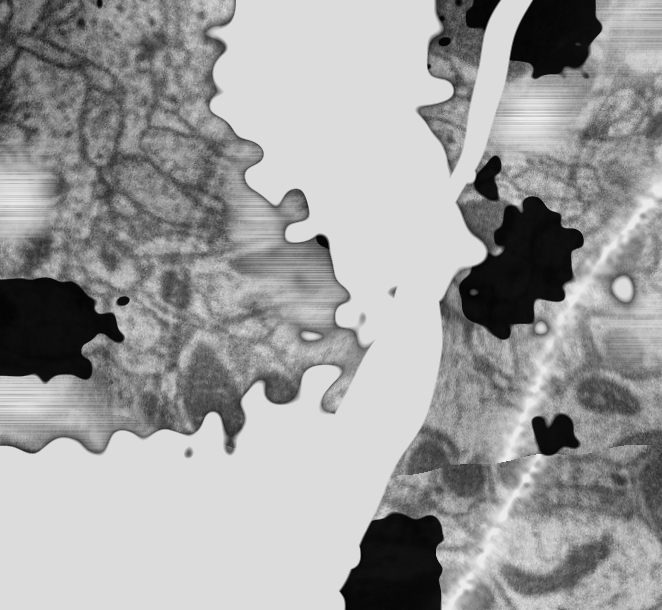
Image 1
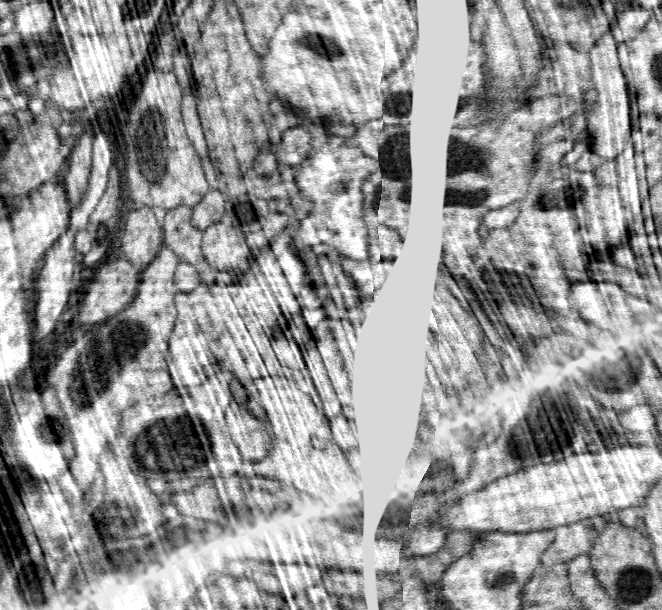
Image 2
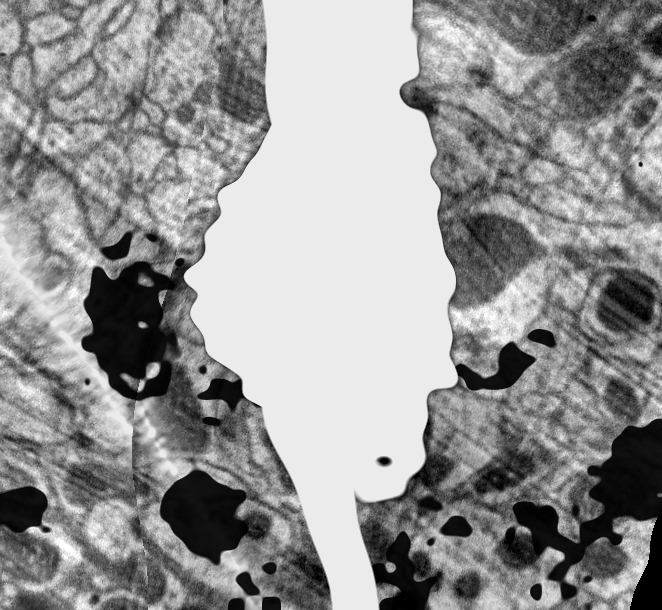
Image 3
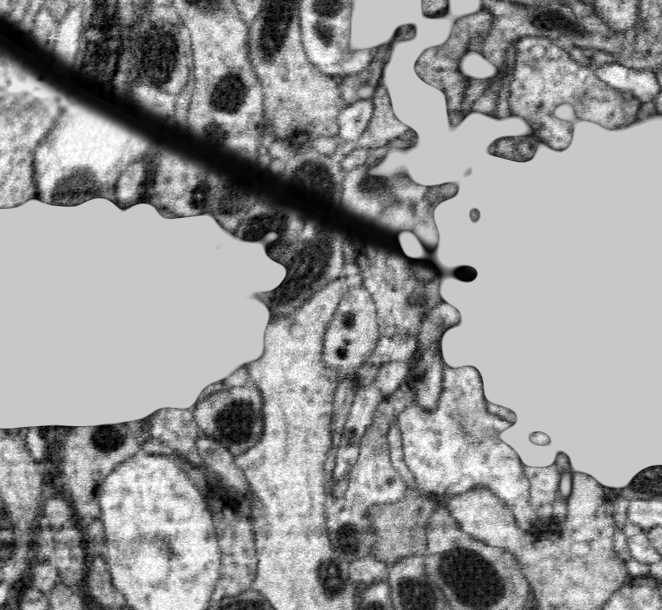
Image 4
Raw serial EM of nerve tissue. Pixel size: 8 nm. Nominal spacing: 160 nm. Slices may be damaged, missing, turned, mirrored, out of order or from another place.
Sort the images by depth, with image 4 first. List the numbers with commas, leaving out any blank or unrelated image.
4, 1, 3, 2

